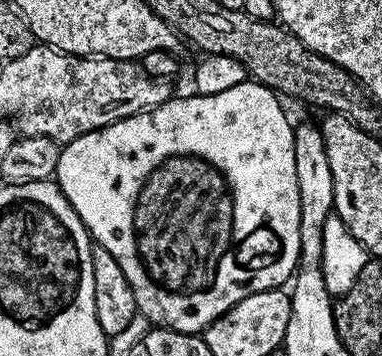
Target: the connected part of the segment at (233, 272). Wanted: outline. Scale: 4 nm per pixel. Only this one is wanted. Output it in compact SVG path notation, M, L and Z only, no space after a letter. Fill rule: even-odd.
M246 80L236 84L233 88L228 88L227 91L215 92L214 95L203 95L196 92L190 94L190 98L170 97L168 102L164 102L154 110L143 110L140 114L127 116L115 124L104 126L98 130L92 130L86 134L81 134L75 140L64 143L64 145L60 147L55 181L57 187L67 196L71 208L75 208L75 212L83 220L83 224L86 228L89 229L90 239L92 239L96 245L107 248L107 252L111 252L111 256L115 256L115 260L119 260L119 268L123 268L123 276L127 276L127 284L131 284L131 288L135 292L135 304L137 305L140 317L142 319L150 318L150 320L153 321L150 323L157 328L178 330L184 334L200 335L206 326L211 325L220 314L225 314L229 311L229 309L231 309L241 298L245 298L249 294L254 294L255 292L275 290L284 287L286 283L294 277L297 261L301 255L301 245L299 244L299 184L295 176L295 144L293 143L293 131L295 126L294 123L289 123L289 118L285 115L284 108L281 107L282 99L278 97L274 91L270 90L268 86L262 86L259 82Z

